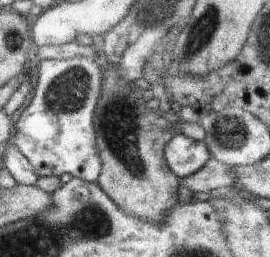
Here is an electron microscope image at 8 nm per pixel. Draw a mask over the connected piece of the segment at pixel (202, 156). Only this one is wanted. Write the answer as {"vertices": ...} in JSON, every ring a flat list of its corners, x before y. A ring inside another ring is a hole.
{"vertices":[[175,135,167,144,165,158,168,161,169,170,183,180,203,169,211,156,205,142,191,140,191,137,185,135]]}

